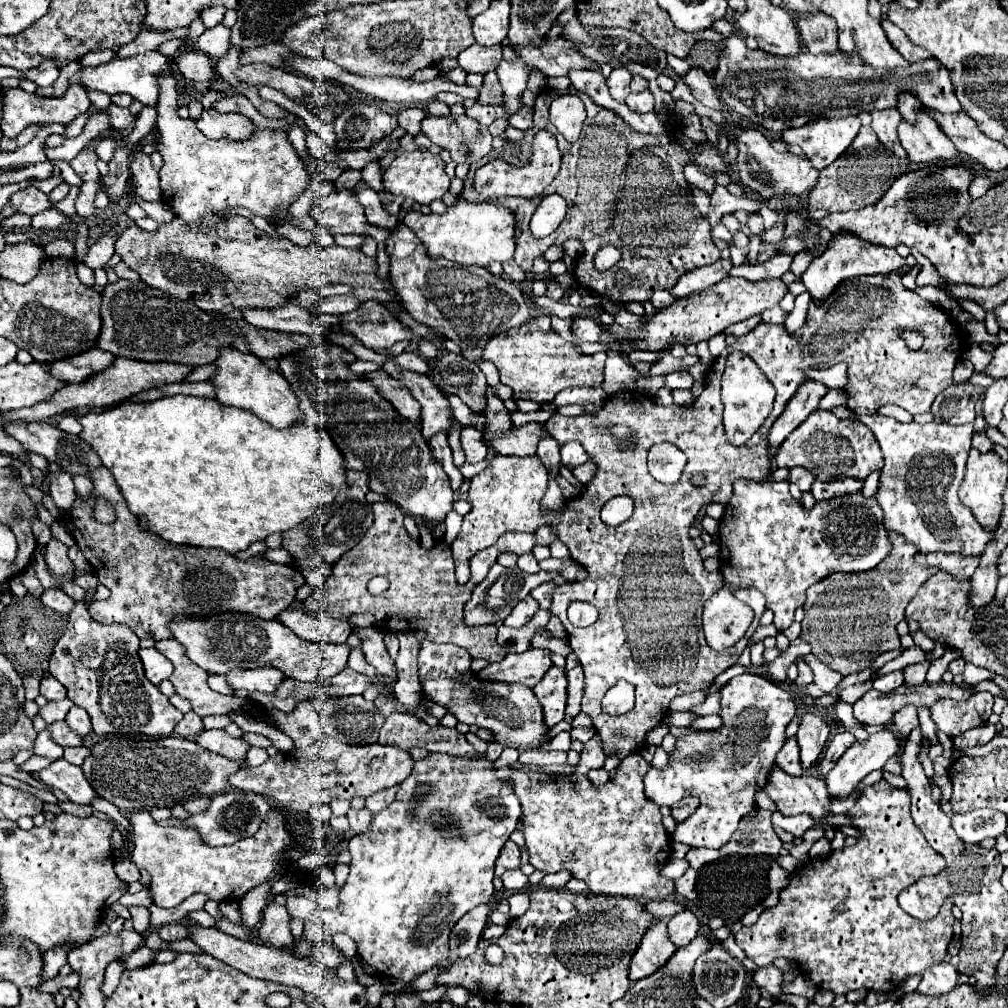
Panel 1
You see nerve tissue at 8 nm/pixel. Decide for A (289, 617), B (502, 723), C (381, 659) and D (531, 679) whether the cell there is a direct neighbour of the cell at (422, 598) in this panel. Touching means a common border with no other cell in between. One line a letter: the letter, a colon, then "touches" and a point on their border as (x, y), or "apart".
A: touches (325, 614)
B: touches (451, 643)
C: touches (380, 627)
D: touches (498, 661)

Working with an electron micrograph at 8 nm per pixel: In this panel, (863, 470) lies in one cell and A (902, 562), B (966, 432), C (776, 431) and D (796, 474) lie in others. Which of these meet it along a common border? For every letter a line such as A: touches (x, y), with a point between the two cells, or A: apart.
A: apart
B: touches (875, 440)
C: touches (793, 431)
D: touches (806, 469)

